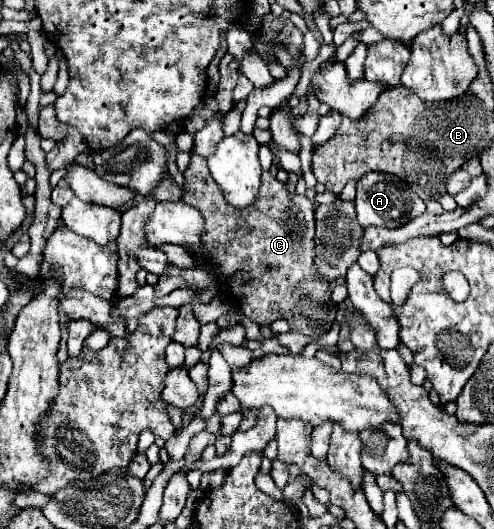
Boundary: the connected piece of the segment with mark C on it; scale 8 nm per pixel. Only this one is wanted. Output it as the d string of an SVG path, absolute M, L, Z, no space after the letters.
M201 155L191 157L183 175L185 203L199 209L205 217L205 243L213 249L219 287L223 275L227 291L231 291L245 317L257 325L273 323L283 317L291 327L299 327L301 331L313 331L315 321L323 321L331 327L337 303L329 299L329 285L317 281L313 275L313 203L303 195L291 197L281 181L271 173L263 173L257 203L247 209L235 209L225 203L225 197L217 183L213 183L207 161Z

